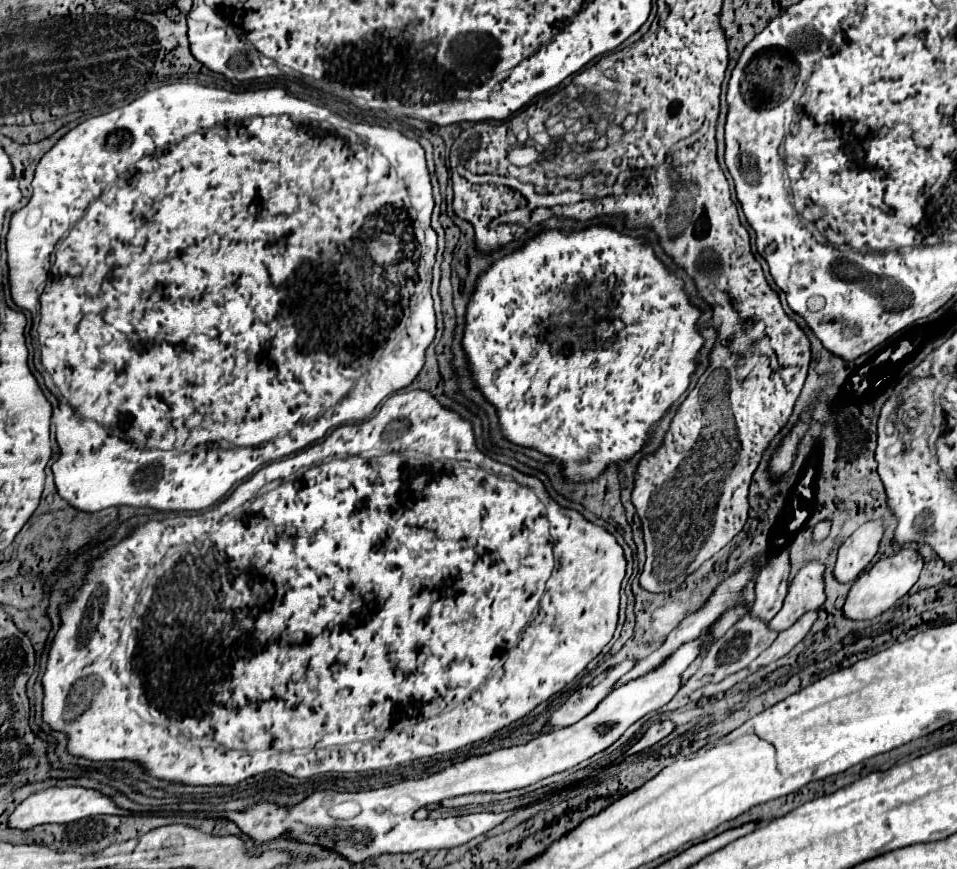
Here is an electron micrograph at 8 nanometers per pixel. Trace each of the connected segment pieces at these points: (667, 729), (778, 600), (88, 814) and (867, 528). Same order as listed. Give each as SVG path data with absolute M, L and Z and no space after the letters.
M662 722L662 724L650 726L650 728L646 730L646 734L644 734L644 736L630 748L620 760L624 760L626 756L632 756L632 754L638 754L638 752L644 752L644 750L652 748L654 744L658 744L660 740L664 740L672 730L674 730L674 724L672 724L672 722Z
M788 548L768 556L756 580L756 600L750 612L752 616L758 616L758 620L768 622L778 614L788 592L788 572Z
M64 786L64 788L46 788L42 792L36 792L28 796L8 818L8 826L12 830L28 832L30 828L42 826L42 824L64 824L64 822L76 822L82 818L92 818L100 814L124 814L124 810L118 810L110 798L102 796L100 792L76 788L76 786Z
M876 520L860 526L838 550L834 578L838 582L854 582L878 552L884 526Z

